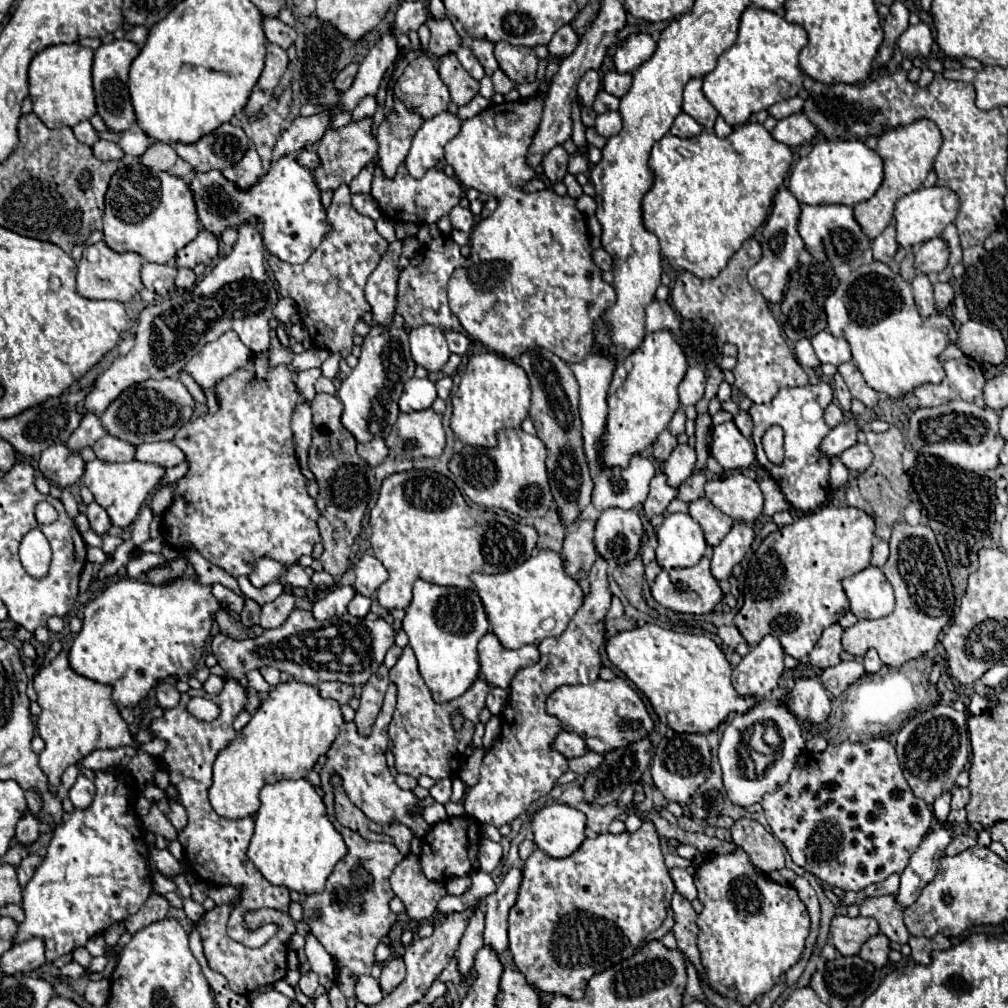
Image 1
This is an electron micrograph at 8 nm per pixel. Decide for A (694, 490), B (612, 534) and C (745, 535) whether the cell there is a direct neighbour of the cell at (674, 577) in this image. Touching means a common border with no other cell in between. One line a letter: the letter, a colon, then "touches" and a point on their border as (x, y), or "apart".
A: apart
B: apart
C: touches (710, 571)

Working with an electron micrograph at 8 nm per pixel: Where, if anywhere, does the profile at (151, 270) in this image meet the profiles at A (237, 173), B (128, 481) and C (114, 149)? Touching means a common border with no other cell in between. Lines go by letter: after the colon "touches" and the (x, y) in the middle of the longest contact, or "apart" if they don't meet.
A: apart
B: apart
C: apart

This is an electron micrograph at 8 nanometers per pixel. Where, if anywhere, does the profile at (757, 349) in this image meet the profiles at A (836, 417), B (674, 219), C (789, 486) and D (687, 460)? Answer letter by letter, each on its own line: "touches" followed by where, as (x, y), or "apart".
A: apart
B: touches (723, 269)
C: touches (778, 391)
D: apart

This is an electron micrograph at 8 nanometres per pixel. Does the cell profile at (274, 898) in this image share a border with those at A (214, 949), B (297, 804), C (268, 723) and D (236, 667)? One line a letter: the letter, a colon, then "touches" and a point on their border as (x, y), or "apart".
A: touches (239, 941)
B: touches (254, 864)
C: touches (212, 782)
D: touches (242, 685)

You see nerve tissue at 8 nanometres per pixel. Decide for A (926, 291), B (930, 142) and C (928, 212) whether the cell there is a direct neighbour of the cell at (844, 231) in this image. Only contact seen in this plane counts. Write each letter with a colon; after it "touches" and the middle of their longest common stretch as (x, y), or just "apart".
A: apart
B: touches (860, 225)
C: apart

